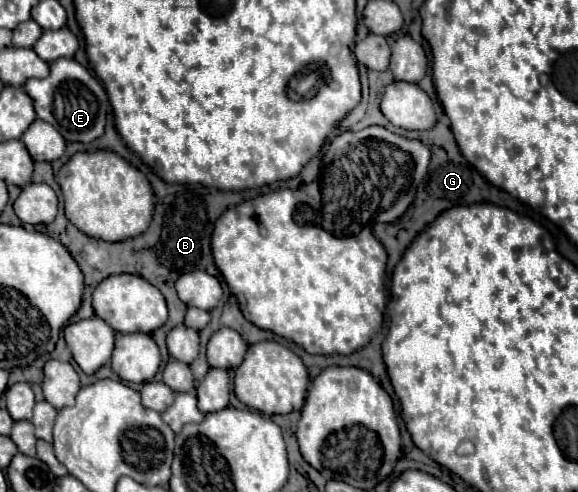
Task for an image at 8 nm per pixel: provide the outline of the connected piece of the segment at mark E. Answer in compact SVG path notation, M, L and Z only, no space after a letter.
M58 59L50 63L50 75L46 79L30 79L24 83L24 91L34 101L38 119L50 123L66 141L90 143L104 133L104 119L108 111L108 95L100 81L94 79L76 59Z

